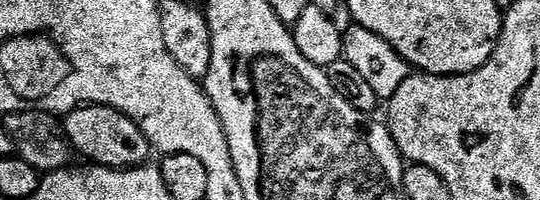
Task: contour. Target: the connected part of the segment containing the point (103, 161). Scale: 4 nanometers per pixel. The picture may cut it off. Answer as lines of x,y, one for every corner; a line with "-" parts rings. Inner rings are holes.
79,106
64,118
66,139
71,147
83,154
83,159
96,166
107,166
113,170
132,170
136,166
147,165
151,161
150,141
140,132
133,120
111,106

